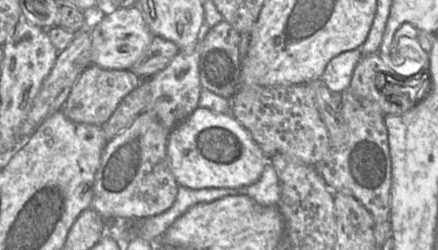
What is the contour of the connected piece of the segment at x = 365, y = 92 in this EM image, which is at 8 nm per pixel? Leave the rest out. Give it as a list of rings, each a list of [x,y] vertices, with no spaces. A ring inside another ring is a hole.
[[[379,53],[363,55],[353,71],[348,90],[355,96],[376,102],[384,116],[402,114],[412,106],[386,103],[381,96],[381,89],[389,82],[386,76],[390,72],[391,68],[383,61]]]

